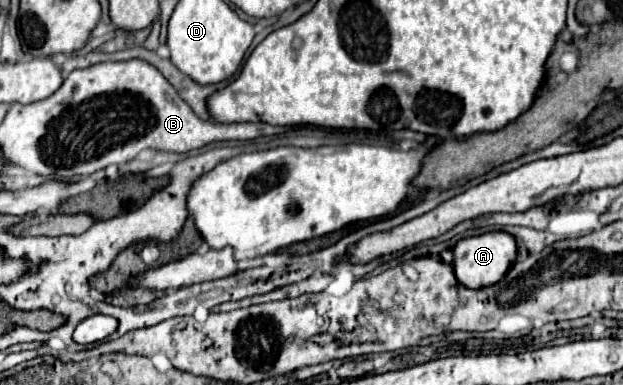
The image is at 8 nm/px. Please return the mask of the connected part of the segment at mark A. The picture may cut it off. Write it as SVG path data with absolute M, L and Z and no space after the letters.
M499 230L499 232L487 232L487 234L463 238L457 242L453 252L455 252L453 268L457 280L467 288L485 288L499 282L505 276L505 272L511 268L517 254L517 242L511 234Z

